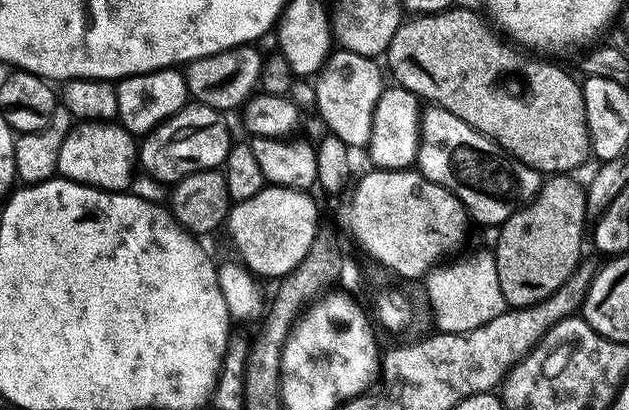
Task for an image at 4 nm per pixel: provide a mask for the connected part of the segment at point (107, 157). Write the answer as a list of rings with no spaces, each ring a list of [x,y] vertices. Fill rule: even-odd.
[[[78,121],[63,140],[63,148],[59,148],[57,174],[71,182],[82,182],[85,186],[93,186],[97,190],[125,192],[132,187],[138,166],[138,143],[134,135],[124,126],[116,121]]]

